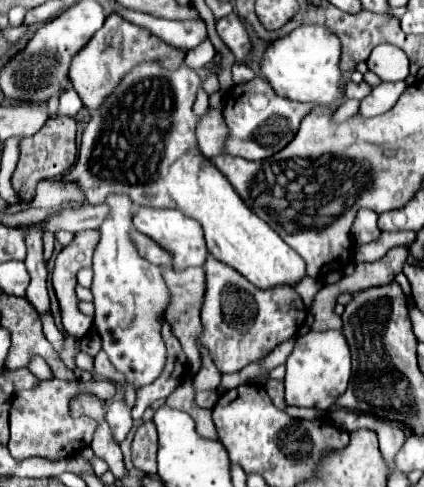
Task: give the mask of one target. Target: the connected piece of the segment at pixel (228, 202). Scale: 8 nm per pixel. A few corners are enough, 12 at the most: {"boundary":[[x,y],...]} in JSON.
{"boundary":[[139,64],[61,180],[203,226],[261,290],[303,258],[197,148],[201,78]]}

